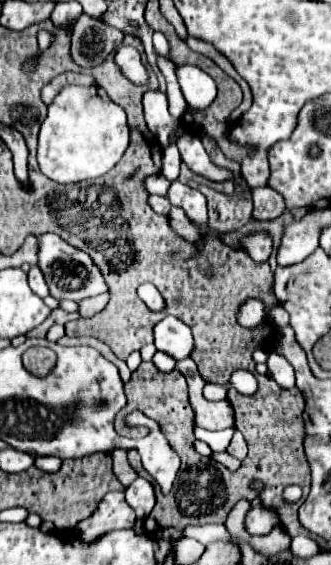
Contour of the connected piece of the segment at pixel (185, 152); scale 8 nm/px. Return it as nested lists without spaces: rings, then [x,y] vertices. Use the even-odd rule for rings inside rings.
[[[193,134],[179,136],[177,138],[177,148],[181,152],[183,162],[193,172],[199,172],[199,174],[203,174],[203,176],[207,176],[209,180],[215,180],[215,182],[233,178],[227,170],[217,168],[215,164],[211,164],[211,160],[209,160],[209,156],[207,156],[207,152],[205,152],[205,148],[203,148],[203,144],[201,144],[201,140],[197,136],[193,136]]]

